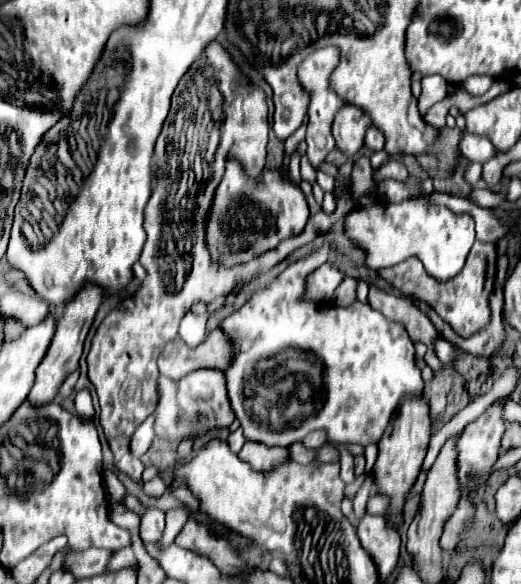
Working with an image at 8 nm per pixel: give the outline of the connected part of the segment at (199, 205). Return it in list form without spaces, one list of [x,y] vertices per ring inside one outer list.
[[[211,41],[203,55],[189,67],[189,71],[179,81],[173,97],[171,97],[171,111],[165,119],[163,131],[155,145],[155,159],[157,159],[157,187],[145,207],[145,233],[147,241],[141,255],[141,265],[147,271],[147,277],[143,279],[141,287],[121,301],[99,325],[91,351],[87,355],[89,365],[89,381],[93,383],[99,405],[101,405],[101,425],[105,429],[105,437],[109,439],[109,447],[115,455],[117,467],[127,473],[133,481],[141,483],[141,473],[145,465],[141,459],[133,459],[129,451],[129,441],[135,429],[153,413],[155,409],[155,383],[157,383],[157,357],[163,349],[163,343],[177,339],[179,323],[183,315],[191,309],[191,305],[199,299],[205,303],[213,301],[215,297],[221,297],[233,289],[237,281],[249,279],[253,273],[263,273],[267,269],[273,269],[277,263],[287,259],[295,249],[307,245],[313,237],[311,233],[311,219],[309,225],[303,229],[301,235],[291,237],[287,241],[281,241],[275,249],[263,253],[261,257],[253,259],[251,263],[245,263],[243,267],[233,269],[219,269],[217,265],[211,265],[209,249],[205,245],[205,215],[211,205],[211,195],[221,179],[221,171],[227,159],[239,159],[245,173],[249,177],[259,177],[261,169],[265,167],[265,155],[267,155],[267,103],[265,93],[245,77],[239,67],[235,65],[233,57],[217,43]]]

